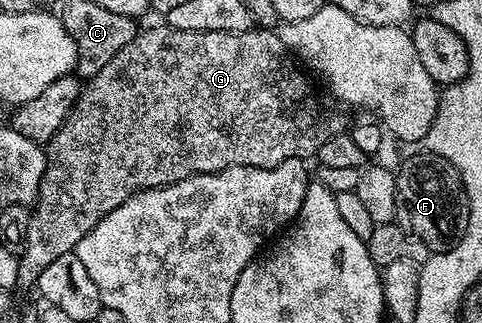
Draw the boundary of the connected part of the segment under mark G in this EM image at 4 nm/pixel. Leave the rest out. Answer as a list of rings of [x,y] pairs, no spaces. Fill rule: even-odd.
[[[160,26],[149,27],[146,31],[145,28],[138,30],[136,37],[127,45],[123,45],[123,49],[119,49],[119,53],[115,53],[115,57],[111,57],[111,61],[107,61],[107,65],[103,65],[103,69],[99,69],[99,73],[95,73],[92,79],[82,86],[81,96],[77,98],[73,111],[65,118],[65,123],[49,139],[44,148],[43,181],[39,185],[37,198],[31,207],[25,246],[21,248],[17,261],[17,281],[22,288],[24,286],[32,288],[37,282],[39,273],[43,273],[43,269],[47,269],[47,265],[51,265],[55,257],[76,252],[79,241],[87,237],[91,229],[95,229],[97,222],[107,217],[111,209],[123,205],[123,201],[127,201],[127,197],[131,197],[136,191],[145,191],[148,187],[166,187],[192,175],[210,175],[228,167],[274,167],[288,159],[308,160],[316,156],[317,150],[325,141],[346,130],[347,122],[345,123],[343,116],[336,115],[333,111],[325,111],[320,97],[313,92],[313,87],[309,84],[310,76],[295,62],[294,56],[283,45],[280,34],[276,30],[254,29],[239,33],[223,33]]]

